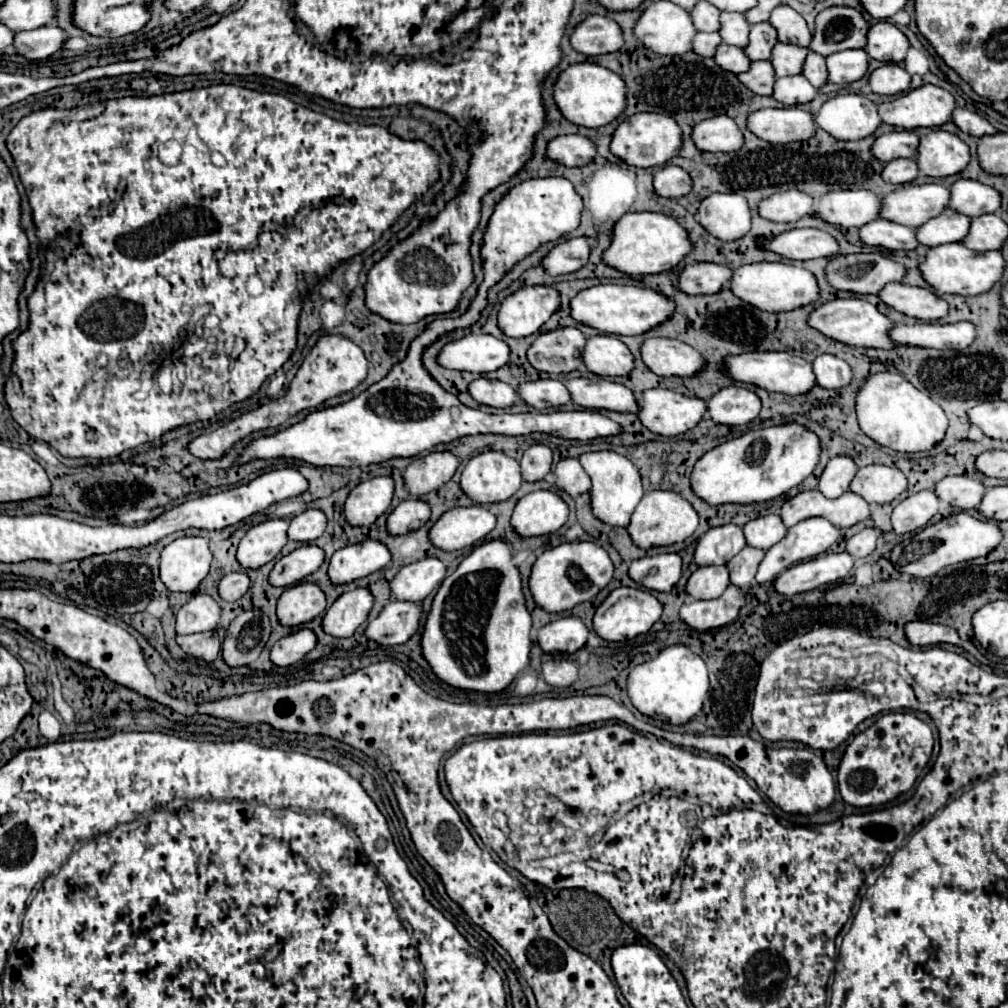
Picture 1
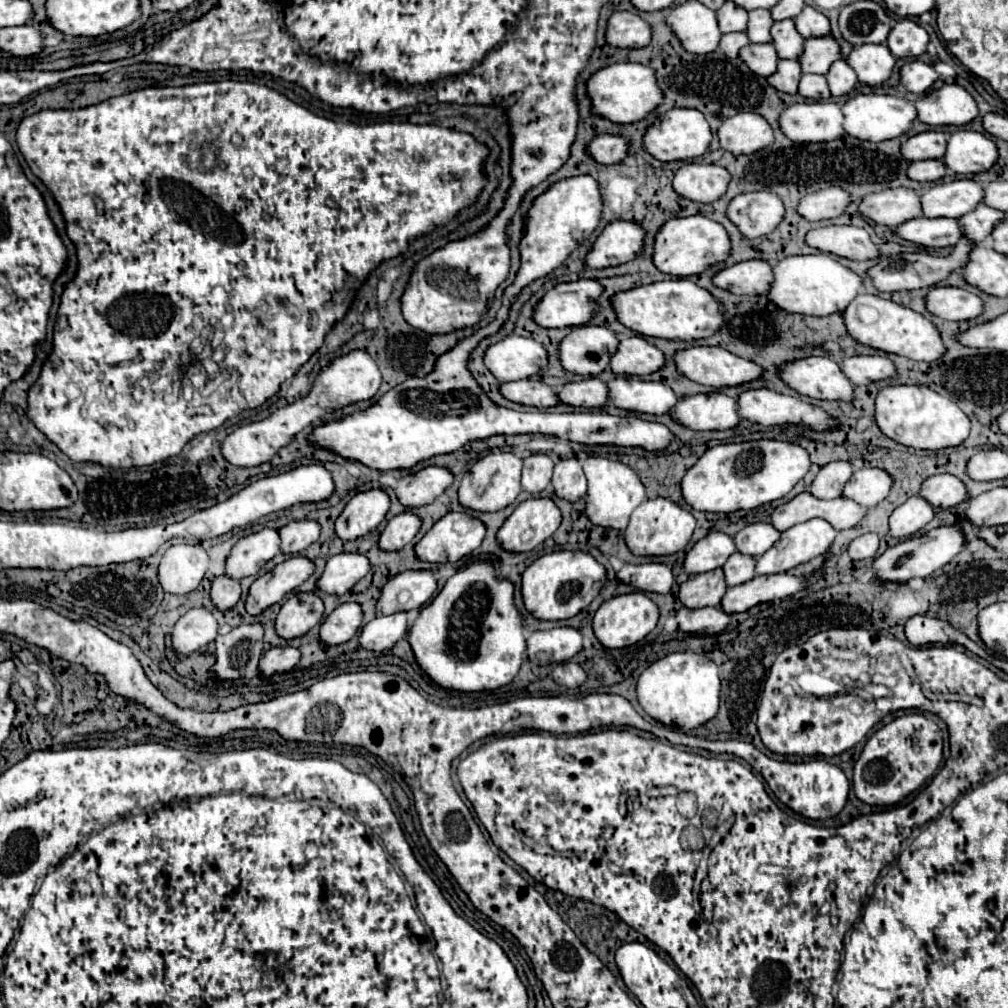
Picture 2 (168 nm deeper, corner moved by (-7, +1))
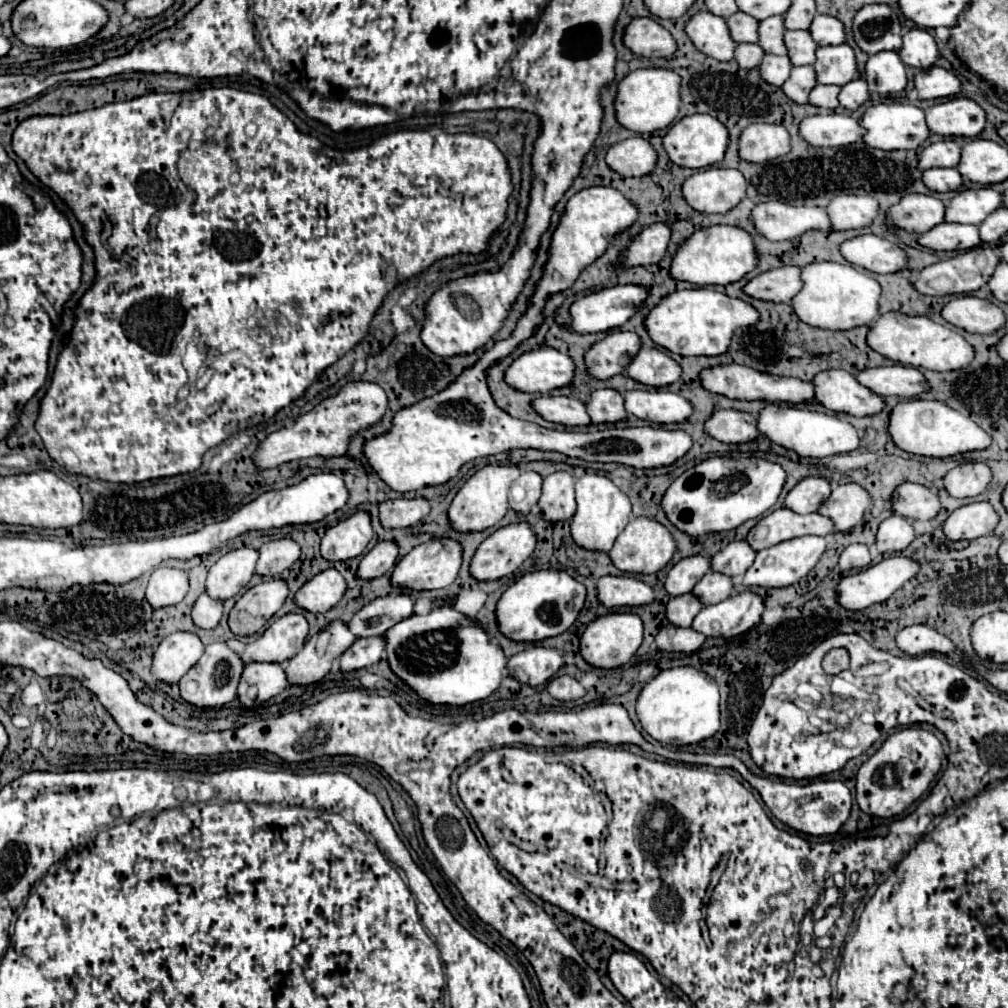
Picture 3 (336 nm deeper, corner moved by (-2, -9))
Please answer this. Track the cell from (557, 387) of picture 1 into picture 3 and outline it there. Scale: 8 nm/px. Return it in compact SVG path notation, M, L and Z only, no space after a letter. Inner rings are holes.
M598 389L586 403L594 423L618 423L628 417L624 407L624 397L614 389Z

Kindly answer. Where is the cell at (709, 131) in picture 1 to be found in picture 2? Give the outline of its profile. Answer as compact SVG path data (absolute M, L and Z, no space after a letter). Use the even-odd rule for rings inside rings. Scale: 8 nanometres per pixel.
M737 113L723 121L723 125L717 131L721 149L743 155L743 153L755 153L773 141L773 131L769 123L759 117L757 113Z

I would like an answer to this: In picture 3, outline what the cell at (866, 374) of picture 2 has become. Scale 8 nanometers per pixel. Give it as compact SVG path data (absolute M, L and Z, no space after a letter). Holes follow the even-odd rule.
M892 365L892 367L874 367L864 369L856 375L860 383L866 383L872 391L880 395L900 395L900 397L916 397L928 391L926 379L916 367Z

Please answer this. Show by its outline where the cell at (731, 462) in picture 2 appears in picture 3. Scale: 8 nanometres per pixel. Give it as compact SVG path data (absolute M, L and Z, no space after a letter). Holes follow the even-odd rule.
M714 457L676 477L662 497L662 509L676 529L692 537L732 531L744 521L756 519L768 511L776 503L784 481L786 473L778 463L756 457Z

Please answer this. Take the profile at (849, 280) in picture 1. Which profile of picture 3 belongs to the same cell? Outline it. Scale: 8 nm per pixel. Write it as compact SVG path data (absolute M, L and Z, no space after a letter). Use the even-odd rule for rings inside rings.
M980 245L980 247L974 247L962 255L956 255L956 257L950 257L950 259L944 259L944 261L938 261L926 269L922 269L918 273L918 277L914 279L914 287L924 293L924 295L932 295L932 297L944 297L944 295L960 295L960 293L972 293L972 291L978 291L982 289L994 269L998 267L1000 263L1000 257L996 255L996 251L992 247L986 247L986 245Z

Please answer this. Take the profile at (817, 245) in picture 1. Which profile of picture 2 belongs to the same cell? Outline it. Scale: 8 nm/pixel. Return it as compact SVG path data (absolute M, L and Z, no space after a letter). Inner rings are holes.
M831 225L831 227L811 229L805 235L805 243L823 253L833 253L837 257L847 257L857 261L879 257L877 245L871 243L869 233L861 227L851 227L851 225L841 225L841 227Z

